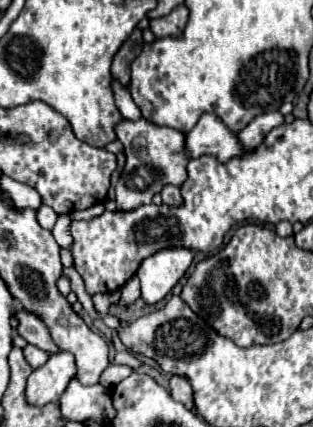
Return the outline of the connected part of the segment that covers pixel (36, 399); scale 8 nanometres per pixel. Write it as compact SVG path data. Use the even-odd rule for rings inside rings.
M54 353L46 365L32 371L28 377L26 399L32 405L56 403L66 391L66 385L76 377L72 353Z

